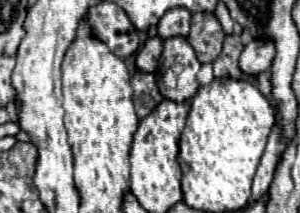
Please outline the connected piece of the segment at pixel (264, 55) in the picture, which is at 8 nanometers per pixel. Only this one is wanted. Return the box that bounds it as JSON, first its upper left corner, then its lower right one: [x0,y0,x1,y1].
[240,39,274,75]

